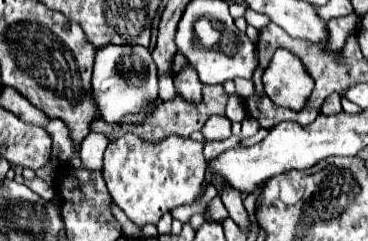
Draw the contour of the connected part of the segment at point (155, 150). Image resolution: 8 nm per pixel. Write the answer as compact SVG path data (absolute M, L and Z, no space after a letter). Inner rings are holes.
M128 133L106 147L104 153L104 181L112 201L126 213L136 225L158 223L158 219L186 203L194 203L202 195L202 181L206 173L206 159L202 155L202 143L168 135L158 143L144 141L134 133Z

